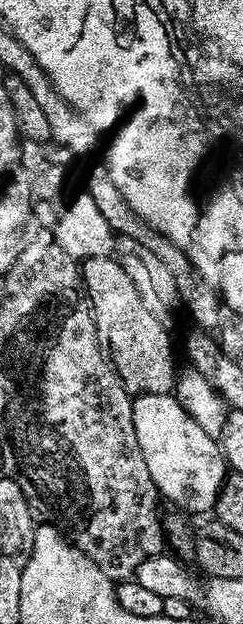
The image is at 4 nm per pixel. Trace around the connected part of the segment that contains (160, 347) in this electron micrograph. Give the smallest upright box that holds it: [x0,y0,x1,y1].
[83,256,179,395]

